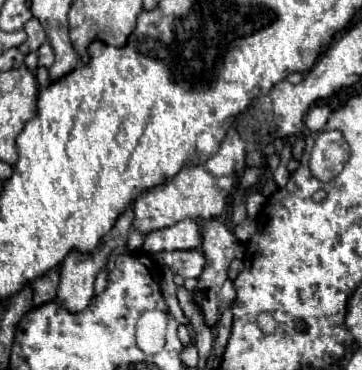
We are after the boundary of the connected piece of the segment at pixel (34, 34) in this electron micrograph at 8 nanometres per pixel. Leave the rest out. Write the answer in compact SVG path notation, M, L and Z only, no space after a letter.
M31 18L27 24L25 24L25 32L27 32L27 42L23 44L29 52L37 52L39 46L45 42L45 30L41 26L41 22L37 18Z

